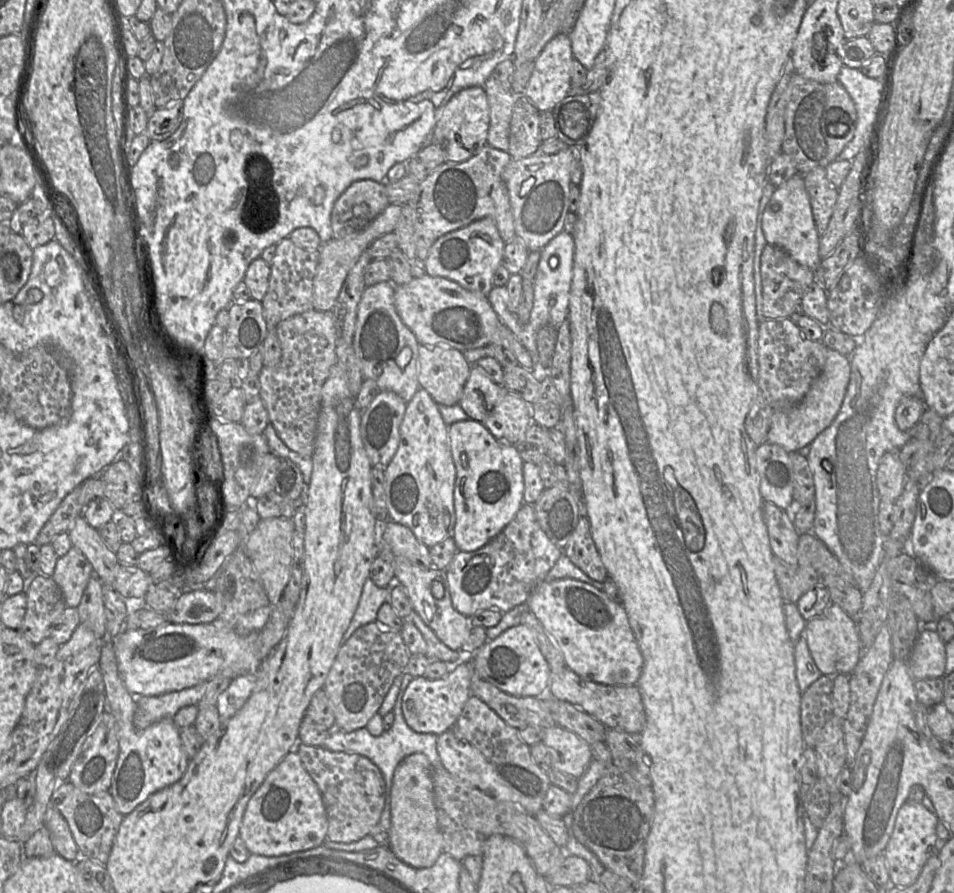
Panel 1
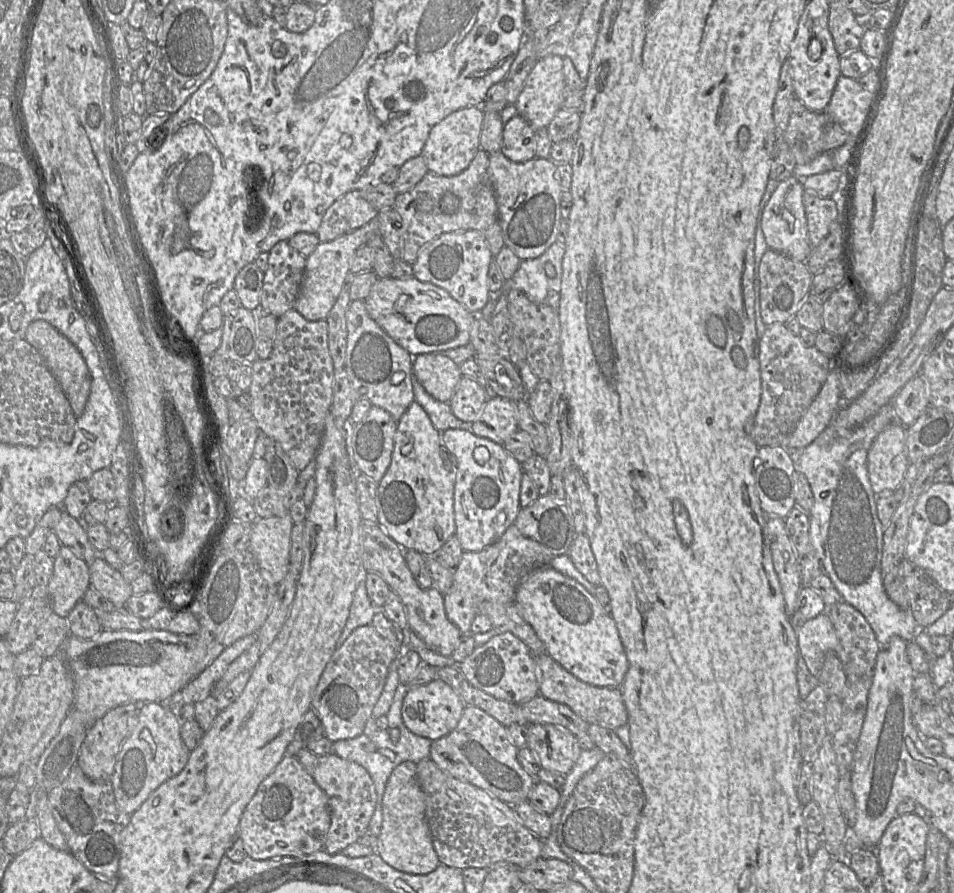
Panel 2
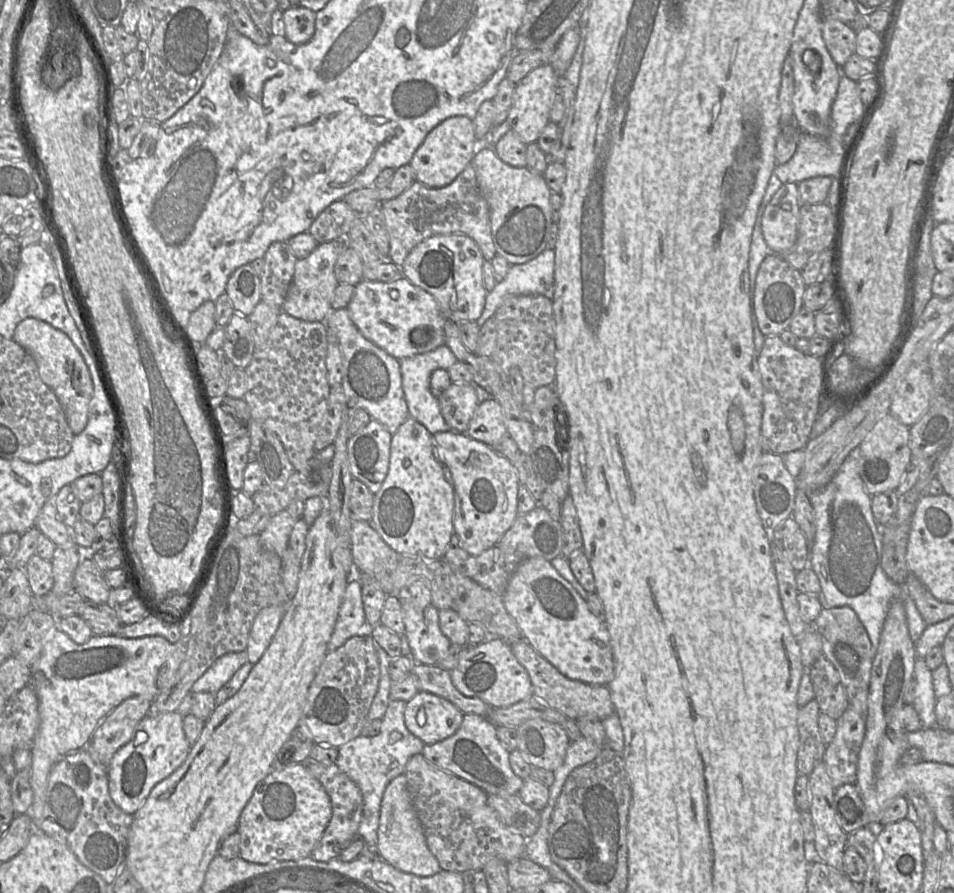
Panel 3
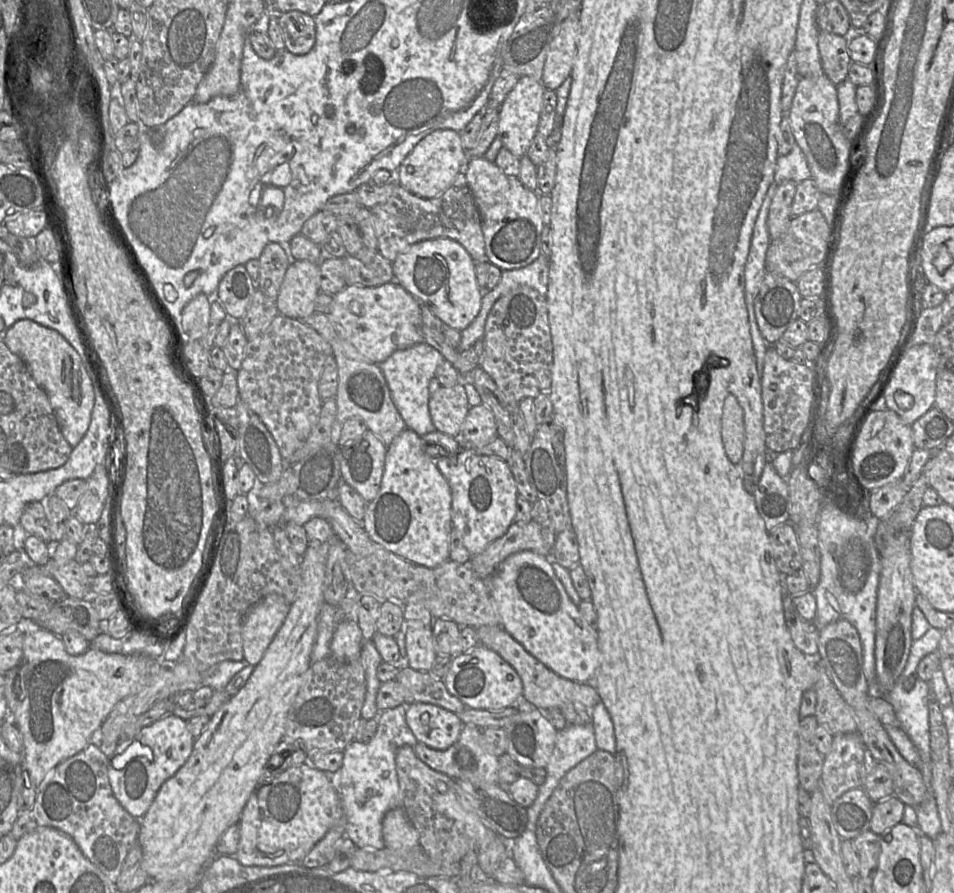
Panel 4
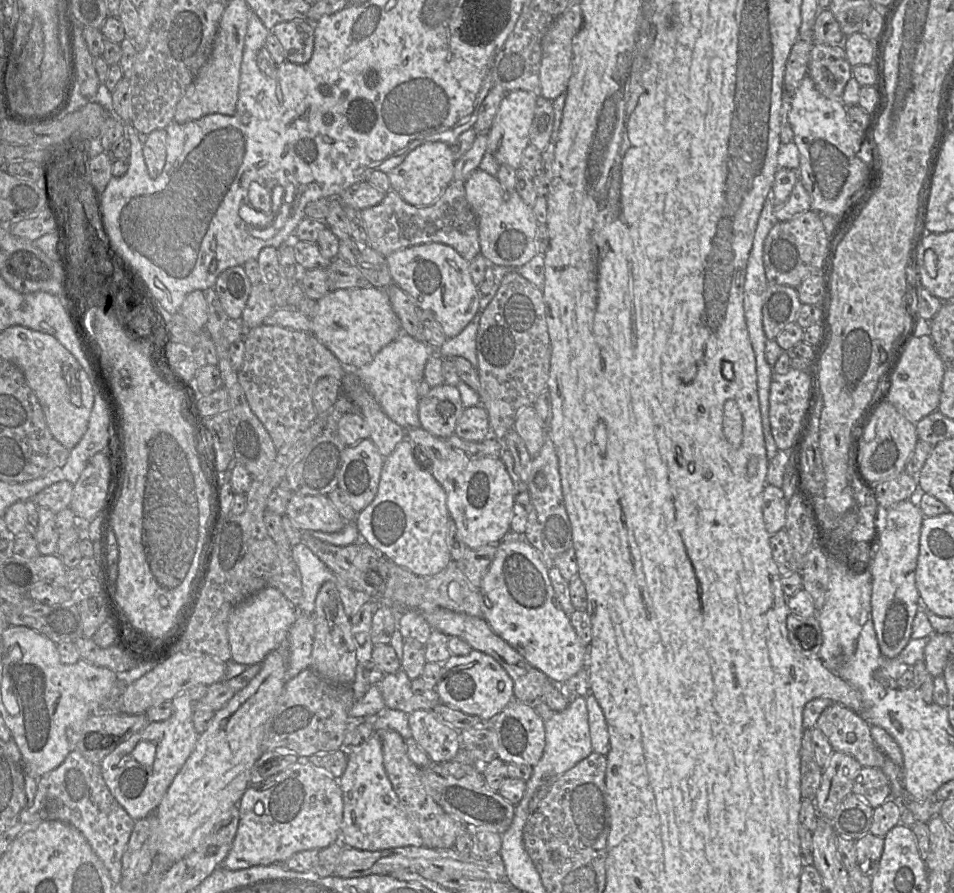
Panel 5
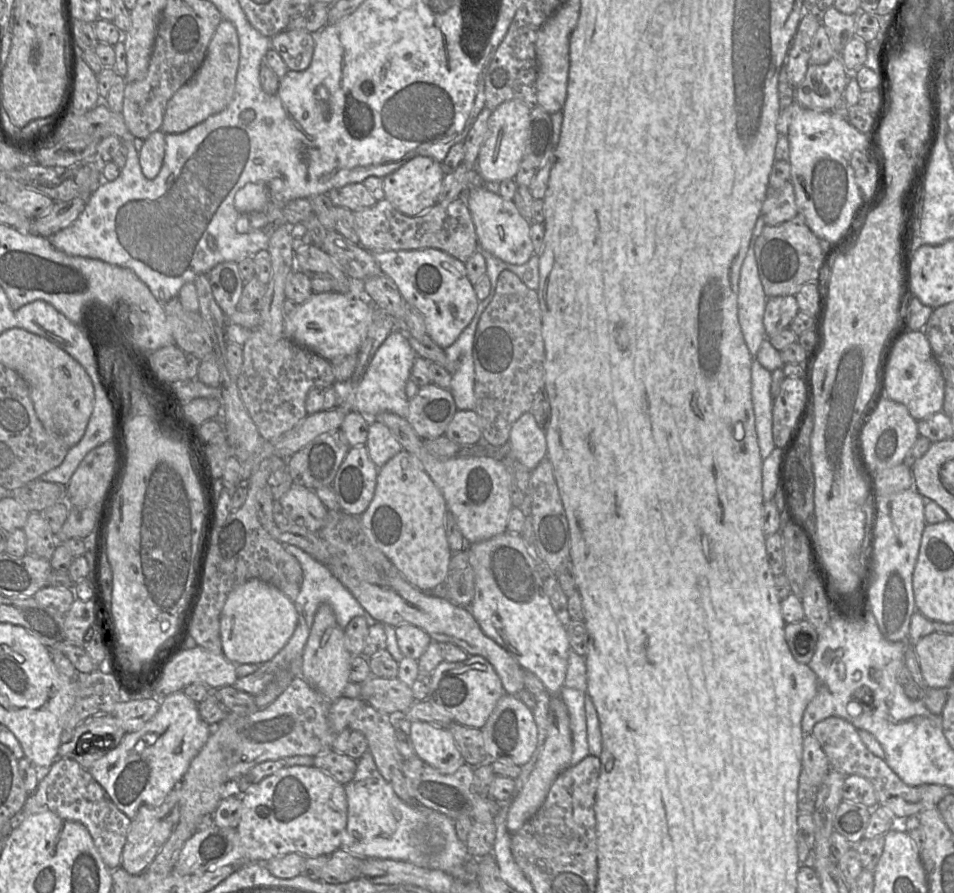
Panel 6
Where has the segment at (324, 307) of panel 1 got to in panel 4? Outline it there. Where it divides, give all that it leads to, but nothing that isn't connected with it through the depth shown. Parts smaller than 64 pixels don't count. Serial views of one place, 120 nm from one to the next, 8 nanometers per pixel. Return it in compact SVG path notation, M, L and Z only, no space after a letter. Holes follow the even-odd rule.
M294 260L288 267L276 303L279 314L293 319L305 319L315 313L315 300L320 293L320 263Z

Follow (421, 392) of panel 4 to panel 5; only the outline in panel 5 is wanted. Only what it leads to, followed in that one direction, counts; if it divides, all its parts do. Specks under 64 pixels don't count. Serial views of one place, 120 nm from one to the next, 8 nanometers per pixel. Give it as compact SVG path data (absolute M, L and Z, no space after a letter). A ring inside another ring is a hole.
M406 333L384 346L373 360L357 369L345 369L354 372L370 394L380 405L384 413L404 429L421 427L418 416L418 386L424 380L424 368L428 358L439 349L431 349L426 343L416 340Z

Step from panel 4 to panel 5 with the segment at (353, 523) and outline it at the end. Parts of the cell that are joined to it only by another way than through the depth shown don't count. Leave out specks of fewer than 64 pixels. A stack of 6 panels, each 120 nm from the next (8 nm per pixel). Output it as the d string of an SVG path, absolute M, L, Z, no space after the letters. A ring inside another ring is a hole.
M294 494L288 501L286 515L303 531L337 533L346 525L327 495Z

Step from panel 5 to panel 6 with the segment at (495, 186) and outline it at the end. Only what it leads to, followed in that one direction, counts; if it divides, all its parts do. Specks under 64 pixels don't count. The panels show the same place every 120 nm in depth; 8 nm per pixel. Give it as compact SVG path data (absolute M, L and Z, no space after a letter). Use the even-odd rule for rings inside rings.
M478 186L468 190L467 205L481 250L514 265L522 265L531 258L534 254L530 237L531 222L521 216L514 201L506 200L484 186Z

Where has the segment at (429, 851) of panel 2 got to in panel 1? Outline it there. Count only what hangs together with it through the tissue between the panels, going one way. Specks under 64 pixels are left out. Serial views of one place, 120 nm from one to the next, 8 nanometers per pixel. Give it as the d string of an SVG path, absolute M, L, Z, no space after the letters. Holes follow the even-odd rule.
M413 753L398 764L392 781L391 826L387 845L398 859L414 868L433 866L443 852L443 836L434 801L432 769L425 754Z

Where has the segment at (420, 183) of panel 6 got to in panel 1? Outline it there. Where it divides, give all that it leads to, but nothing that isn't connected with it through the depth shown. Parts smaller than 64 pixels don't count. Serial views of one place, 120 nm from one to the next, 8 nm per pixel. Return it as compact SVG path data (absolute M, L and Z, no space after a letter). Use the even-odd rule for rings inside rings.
M483 86L462 89L445 105L440 119L430 135L431 143L445 149L447 161L464 162L487 145L490 111Z

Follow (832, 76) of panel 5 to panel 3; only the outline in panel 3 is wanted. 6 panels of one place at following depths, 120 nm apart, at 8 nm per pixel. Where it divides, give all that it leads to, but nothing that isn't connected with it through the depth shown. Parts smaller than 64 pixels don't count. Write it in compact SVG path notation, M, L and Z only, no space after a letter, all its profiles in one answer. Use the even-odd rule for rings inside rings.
M825 19L822 36L832 59L842 68L855 53L857 33L844 22Z

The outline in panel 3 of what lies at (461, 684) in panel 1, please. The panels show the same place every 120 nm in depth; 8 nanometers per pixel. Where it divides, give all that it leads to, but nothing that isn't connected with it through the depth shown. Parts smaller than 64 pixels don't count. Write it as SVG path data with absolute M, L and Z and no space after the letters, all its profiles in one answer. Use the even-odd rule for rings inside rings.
M419 691L410 699L404 711L407 729L428 745L452 736L463 716L453 703L426 691Z

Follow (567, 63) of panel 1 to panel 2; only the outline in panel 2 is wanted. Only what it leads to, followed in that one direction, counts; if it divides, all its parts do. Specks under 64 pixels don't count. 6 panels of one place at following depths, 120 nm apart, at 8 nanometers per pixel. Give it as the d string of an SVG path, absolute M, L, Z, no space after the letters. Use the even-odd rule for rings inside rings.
M549 55L538 59L515 103L517 114L534 130L547 128L561 109L565 88L563 58Z

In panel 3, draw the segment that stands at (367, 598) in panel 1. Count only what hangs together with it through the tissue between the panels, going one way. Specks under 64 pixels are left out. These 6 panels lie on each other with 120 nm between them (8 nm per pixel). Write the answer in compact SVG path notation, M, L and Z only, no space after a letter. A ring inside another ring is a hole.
M356 579L349 580L334 631L328 643L328 652L336 650L353 636L372 635L372 628L364 612L362 585Z

